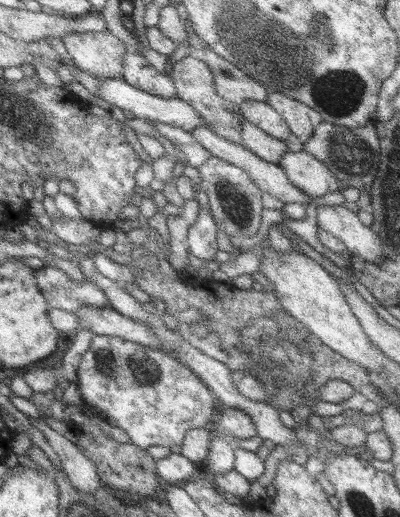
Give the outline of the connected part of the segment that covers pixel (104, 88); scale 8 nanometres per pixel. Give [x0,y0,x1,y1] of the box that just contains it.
[95,78,205,132]

